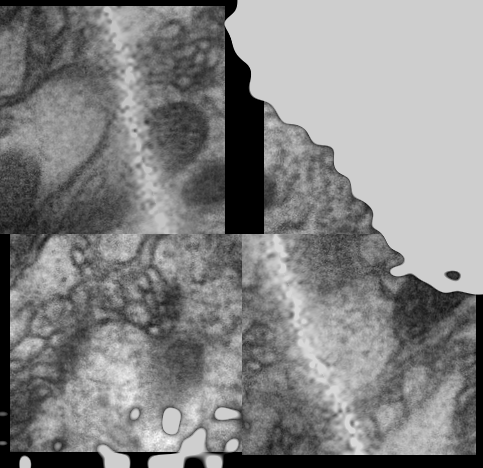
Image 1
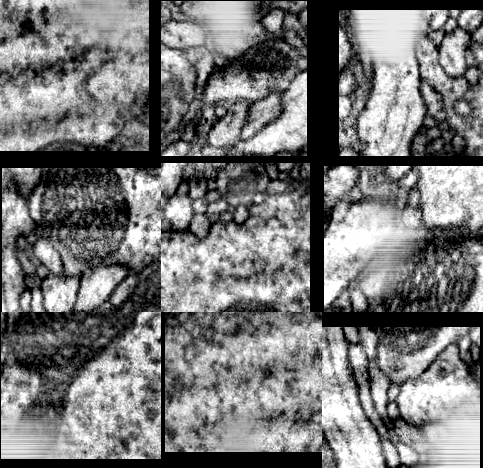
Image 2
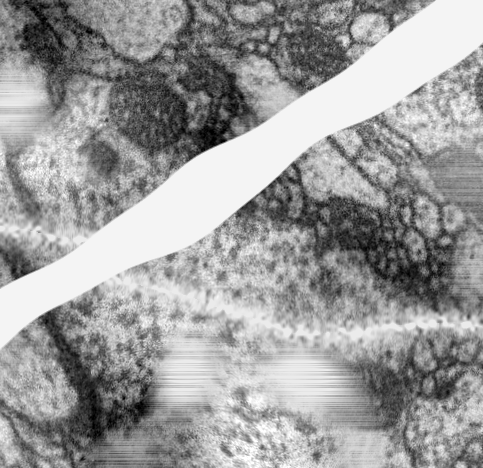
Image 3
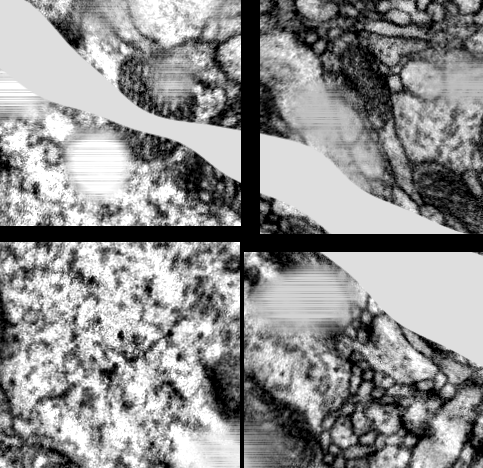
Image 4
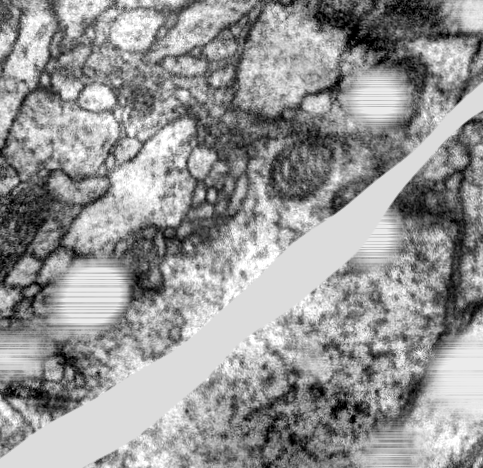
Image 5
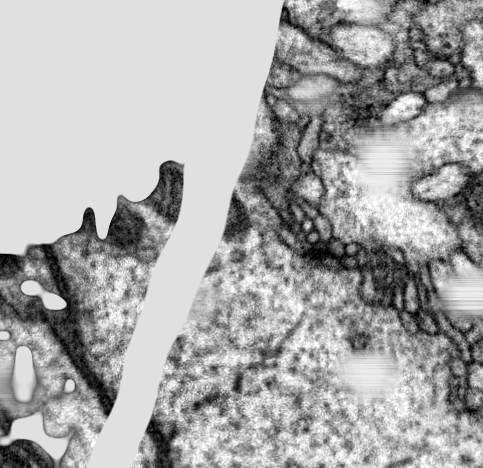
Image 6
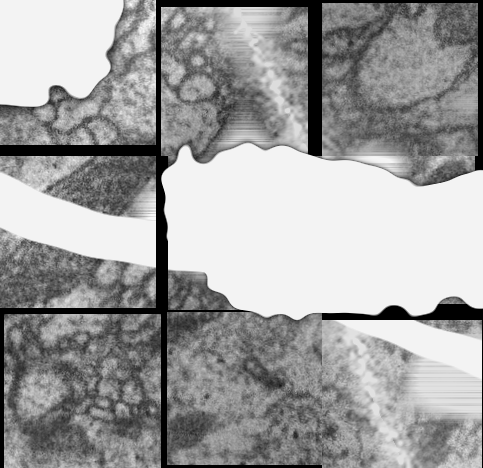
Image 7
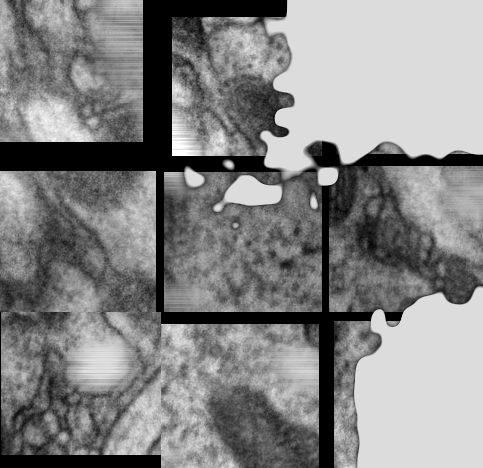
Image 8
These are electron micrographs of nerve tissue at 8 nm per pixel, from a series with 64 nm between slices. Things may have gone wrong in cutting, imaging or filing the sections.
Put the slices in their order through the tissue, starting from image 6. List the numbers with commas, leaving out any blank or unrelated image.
6, 5, 7, 1, 3, 4, 8, 2

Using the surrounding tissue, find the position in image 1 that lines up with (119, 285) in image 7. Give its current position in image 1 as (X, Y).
(30, 307)

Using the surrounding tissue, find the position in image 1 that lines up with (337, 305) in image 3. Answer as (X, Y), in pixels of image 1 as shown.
(75, 433)

